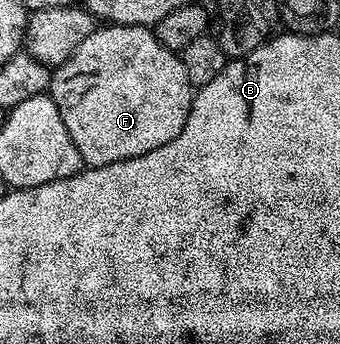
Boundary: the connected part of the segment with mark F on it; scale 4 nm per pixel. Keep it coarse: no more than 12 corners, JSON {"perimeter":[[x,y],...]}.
{"perimeter":[[103,24],[49,93],[84,167],[145,156],[189,120],[182,57]]}

